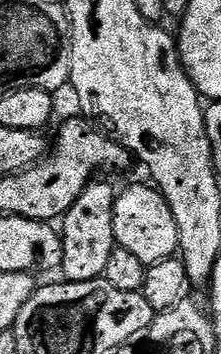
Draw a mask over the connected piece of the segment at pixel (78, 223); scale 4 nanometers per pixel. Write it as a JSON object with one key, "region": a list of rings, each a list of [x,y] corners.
{"region":[[[94,179],[88,187],[71,203],[65,216],[60,218],[59,232],[63,259],[61,260],[60,276],[67,281],[96,281],[104,278],[107,262],[111,260],[111,251],[118,248],[115,239],[115,219],[113,208],[117,202],[118,190],[113,189],[109,181]]]}

